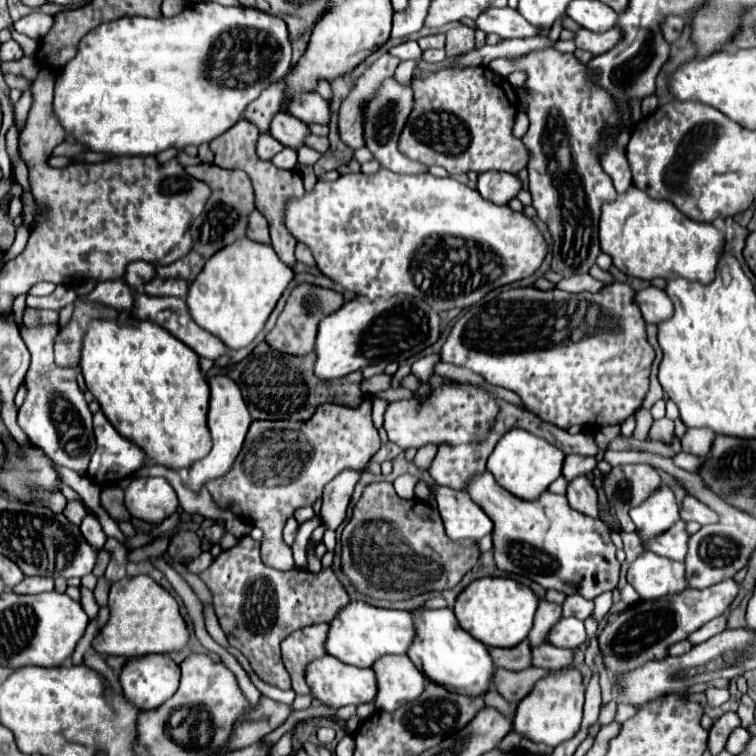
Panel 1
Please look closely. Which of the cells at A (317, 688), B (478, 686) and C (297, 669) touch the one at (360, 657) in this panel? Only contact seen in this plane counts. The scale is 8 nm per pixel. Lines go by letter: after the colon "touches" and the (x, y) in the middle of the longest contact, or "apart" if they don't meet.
A: touches (347, 663)
B: touches (414, 631)
C: touches (325, 639)

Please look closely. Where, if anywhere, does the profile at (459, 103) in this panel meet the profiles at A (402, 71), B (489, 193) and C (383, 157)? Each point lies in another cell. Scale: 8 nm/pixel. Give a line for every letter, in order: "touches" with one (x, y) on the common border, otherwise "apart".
A: touches (412, 76)
B: touches (498, 170)
C: touches (402, 130)

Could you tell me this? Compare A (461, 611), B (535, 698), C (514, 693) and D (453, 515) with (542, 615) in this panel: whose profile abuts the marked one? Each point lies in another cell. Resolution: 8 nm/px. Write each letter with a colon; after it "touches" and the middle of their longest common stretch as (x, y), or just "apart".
A: touches (533, 618)
B: apart
C: apart
D: apart

